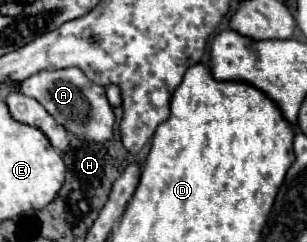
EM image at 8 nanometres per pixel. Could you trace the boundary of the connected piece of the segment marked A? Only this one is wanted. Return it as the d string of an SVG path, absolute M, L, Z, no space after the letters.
M77 67L57 69L57 71L39 71L29 79L25 79L19 91L27 97L37 99L55 117L57 123L61 123L73 135L79 135L79 139L105 143L113 135L115 117L105 97L105 89L101 85L91 83L87 75Z

